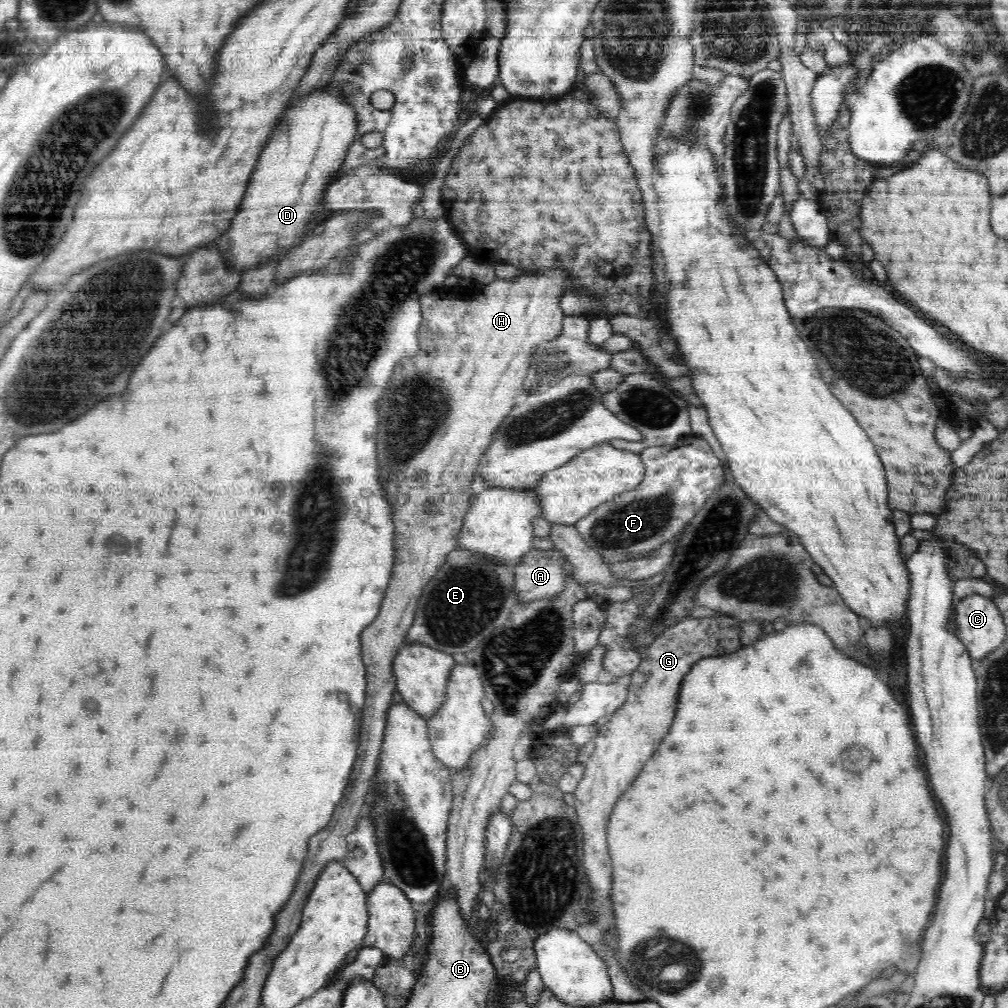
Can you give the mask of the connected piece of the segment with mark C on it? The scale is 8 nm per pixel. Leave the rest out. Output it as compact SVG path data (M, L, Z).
M970 595L954 604L956 637L966 645L972 660L980 660L1006 640L1006 623L993 597Z

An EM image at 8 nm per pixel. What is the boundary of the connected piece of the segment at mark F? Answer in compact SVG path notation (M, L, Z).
M704 439L691 440L692 444L664 444L646 448L641 455L645 467L645 478L637 488L622 492L612 500L594 508L589 516L582 518L576 525L578 534L586 544L597 552L604 562L616 564L630 558L648 556L664 543L674 541L683 532L684 528L698 515L702 506L710 496L718 491L724 484L724 469L722 463L714 455L713 448Z

